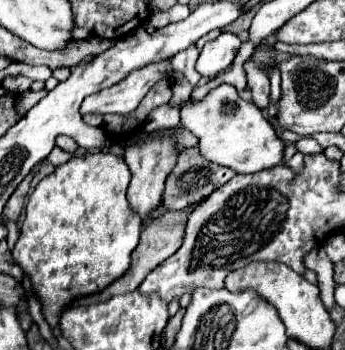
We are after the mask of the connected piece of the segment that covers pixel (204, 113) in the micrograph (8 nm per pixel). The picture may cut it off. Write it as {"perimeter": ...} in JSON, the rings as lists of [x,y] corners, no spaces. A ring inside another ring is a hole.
{"perimeter":[[[221,84],[203,100],[187,100],[181,104],[181,126],[199,138],[201,156],[219,166],[227,166],[239,174],[251,174],[283,160],[285,142],[275,134],[273,126],[263,118],[255,104],[245,102],[235,86]]]}

